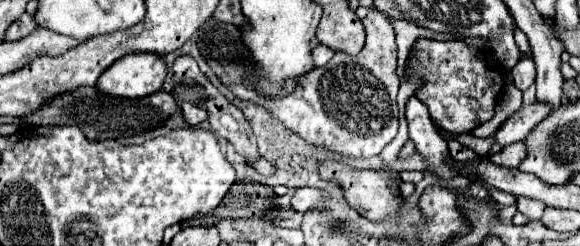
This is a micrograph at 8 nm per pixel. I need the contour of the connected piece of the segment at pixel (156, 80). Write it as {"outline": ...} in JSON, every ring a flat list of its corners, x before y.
{"outline":[[126,56,98,78,96,90,116,98,144,98,162,90,166,64,160,56]]}

